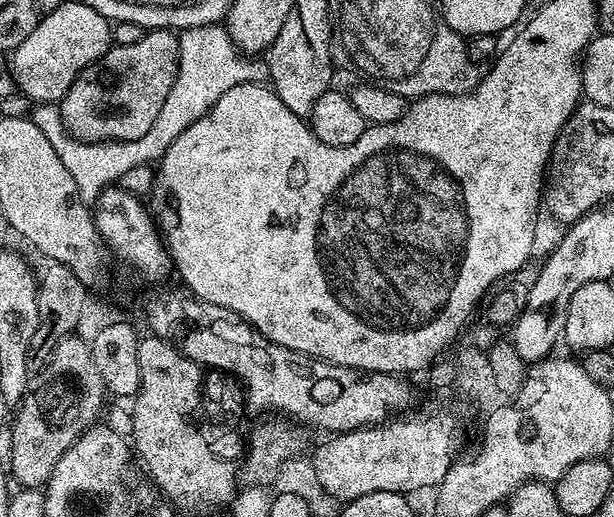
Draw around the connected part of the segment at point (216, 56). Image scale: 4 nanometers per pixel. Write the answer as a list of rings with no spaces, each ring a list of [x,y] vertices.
[[[206,24],[204,28],[184,28],[178,33],[179,65],[177,78],[173,82],[173,90],[169,90],[169,98],[165,98],[165,106],[161,106],[161,114],[153,126],[149,126],[146,134],[136,140],[105,140],[102,144],[90,144],[77,140],[68,134],[63,126],[63,117],[54,103],[36,103],[29,119],[49,138],[49,146],[57,150],[57,158],[69,170],[73,182],[77,182],[77,190],[84,202],[99,199],[104,188],[114,185],[122,176],[130,174],[134,168],[143,168],[146,164],[154,165],[177,142],[177,137],[185,134],[197,118],[201,118],[225,94],[225,90],[233,90],[233,86],[257,84],[268,79],[267,61],[263,58],[252,58],[241,54],[231,40],[226,27]]]

